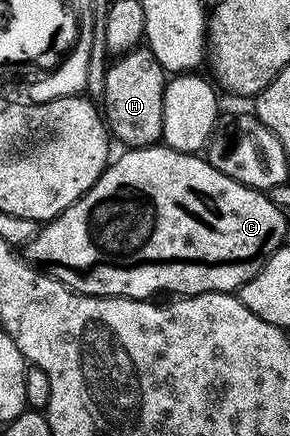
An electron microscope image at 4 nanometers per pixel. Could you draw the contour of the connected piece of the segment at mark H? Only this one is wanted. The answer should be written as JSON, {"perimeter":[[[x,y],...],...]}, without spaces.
{"perimeter":[[[136,47],[114,60],[106,69],[105,95],[102,98],[109,132],[115,140],[118,138],[124,142],[127,148],[145,148],[147,145],[155,144],[162,135],[162,88],[166,82],[165,69],[148,47]]]}

